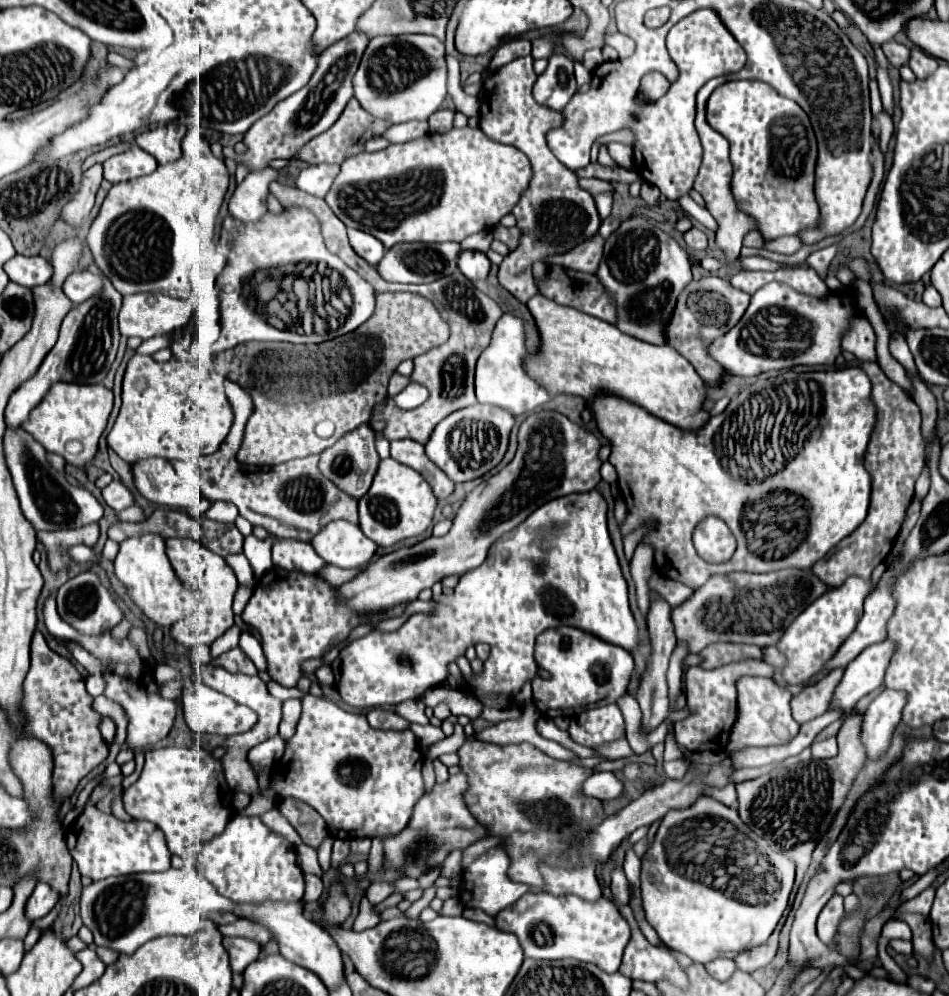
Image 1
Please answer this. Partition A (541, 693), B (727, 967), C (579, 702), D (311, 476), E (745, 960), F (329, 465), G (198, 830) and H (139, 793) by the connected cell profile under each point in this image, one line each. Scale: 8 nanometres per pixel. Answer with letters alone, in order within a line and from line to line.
A C
B
D
E
F
G H

